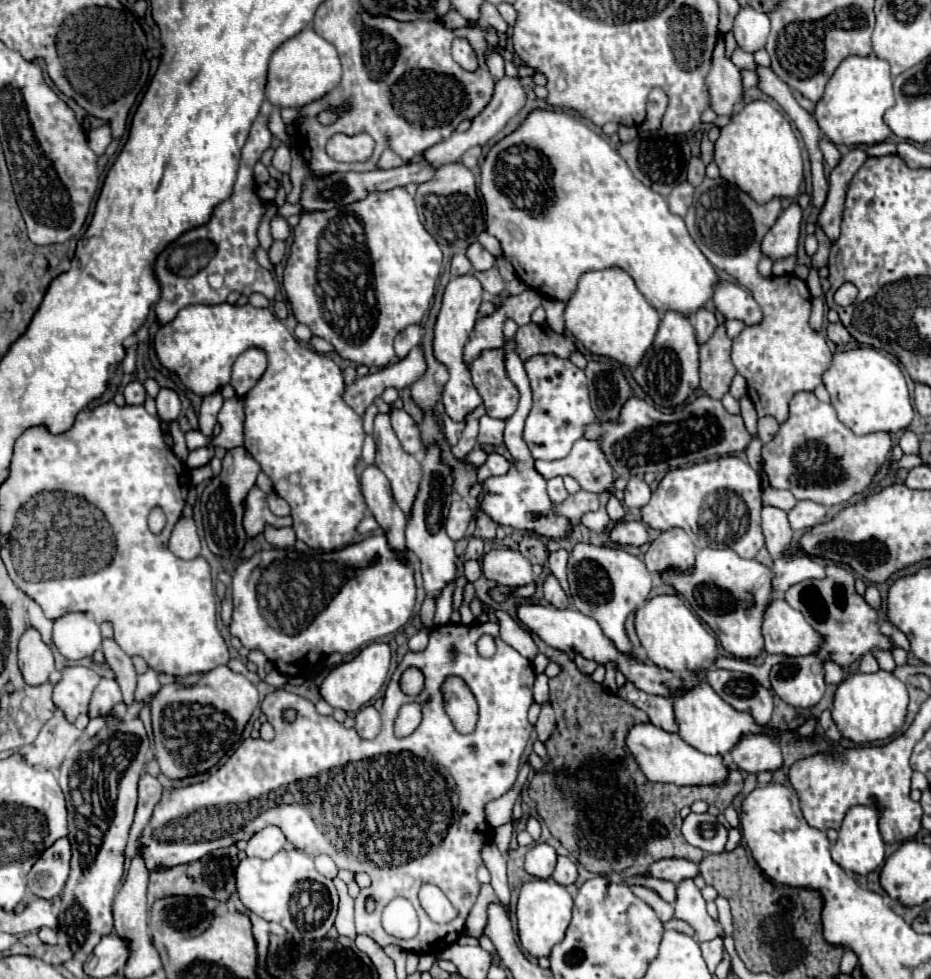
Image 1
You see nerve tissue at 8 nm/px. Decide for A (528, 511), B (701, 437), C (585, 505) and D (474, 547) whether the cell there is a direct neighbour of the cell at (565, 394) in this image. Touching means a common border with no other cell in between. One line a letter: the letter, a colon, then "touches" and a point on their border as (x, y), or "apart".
A: touches (529, 412)
B: touches (586, 427)
C: apart
D: apart

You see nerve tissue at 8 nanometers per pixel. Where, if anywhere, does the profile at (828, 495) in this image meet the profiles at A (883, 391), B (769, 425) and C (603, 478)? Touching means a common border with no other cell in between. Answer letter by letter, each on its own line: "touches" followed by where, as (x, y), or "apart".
A: touches (851, 430)
B: touches (774, 435)
C: apart

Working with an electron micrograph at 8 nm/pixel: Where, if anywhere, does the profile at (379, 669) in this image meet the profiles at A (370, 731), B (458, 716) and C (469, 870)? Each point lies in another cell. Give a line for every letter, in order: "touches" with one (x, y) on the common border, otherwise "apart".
A: touches (362, 708)
B: apart
C: touches (384, 684)

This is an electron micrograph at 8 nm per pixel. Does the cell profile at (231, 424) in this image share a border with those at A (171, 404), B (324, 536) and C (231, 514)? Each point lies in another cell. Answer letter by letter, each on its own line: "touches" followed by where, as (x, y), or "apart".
A: apart
B: touches (243, 421)
C: touches (235, 448)

